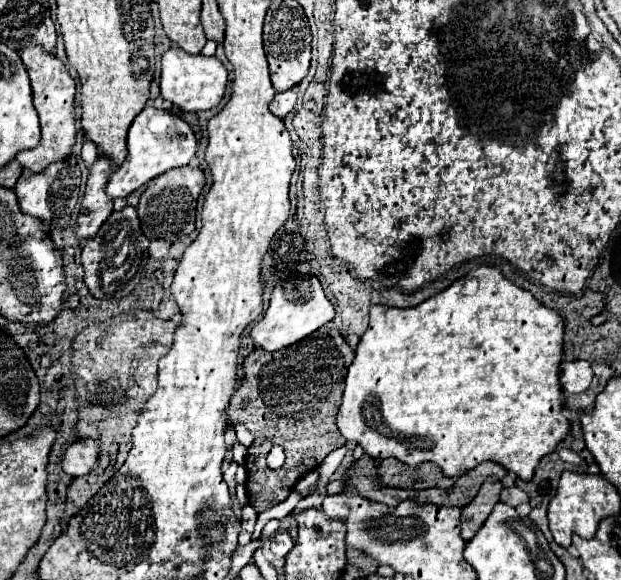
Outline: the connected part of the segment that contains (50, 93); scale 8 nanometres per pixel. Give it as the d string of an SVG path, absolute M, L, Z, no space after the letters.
M28 44L18 48L18 54L26 66L26 72L30 76L32 84L32 96L34 96L34 108L40 116L40 128L42 128L42 138L38 146L18 152L16 160L32 170L32 172L42 172L48 164L62 160L70 154L74 146L74 136L76 136L76 114L74 114L74 96L76 96L76 82L64 68L62 60L56 58L54 54L46 52L40 44Z

